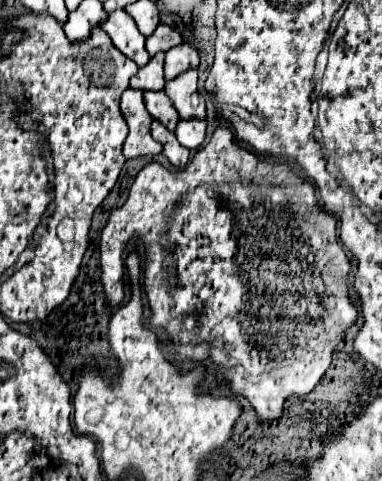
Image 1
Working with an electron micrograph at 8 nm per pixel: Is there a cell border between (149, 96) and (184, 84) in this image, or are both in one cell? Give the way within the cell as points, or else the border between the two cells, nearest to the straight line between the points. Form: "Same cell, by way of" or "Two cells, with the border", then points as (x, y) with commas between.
Two cells, with the border (164, 90), (164, 92), (168, 96), (170, 96), (170, 100), (173, 102), (174, 108), (177, 109), (180, 119)

